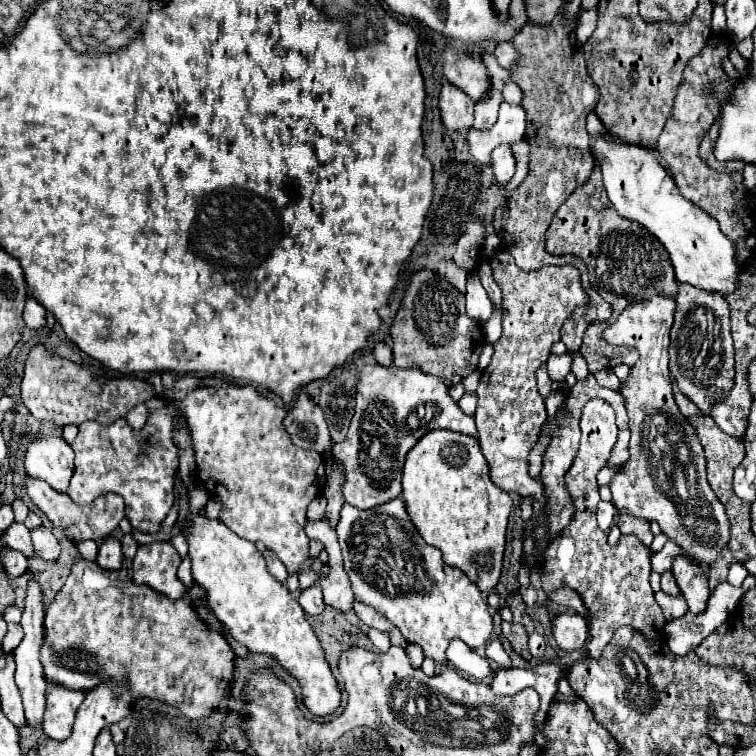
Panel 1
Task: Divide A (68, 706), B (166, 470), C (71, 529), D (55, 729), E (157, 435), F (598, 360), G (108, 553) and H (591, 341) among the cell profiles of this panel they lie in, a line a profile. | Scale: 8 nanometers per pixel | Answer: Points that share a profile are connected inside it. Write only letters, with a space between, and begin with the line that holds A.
A D
B E
C
F H
G

